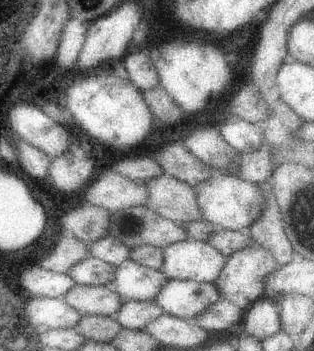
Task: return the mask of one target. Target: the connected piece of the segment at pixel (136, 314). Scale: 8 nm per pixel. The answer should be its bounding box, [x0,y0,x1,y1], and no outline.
[115,302,165,330]

